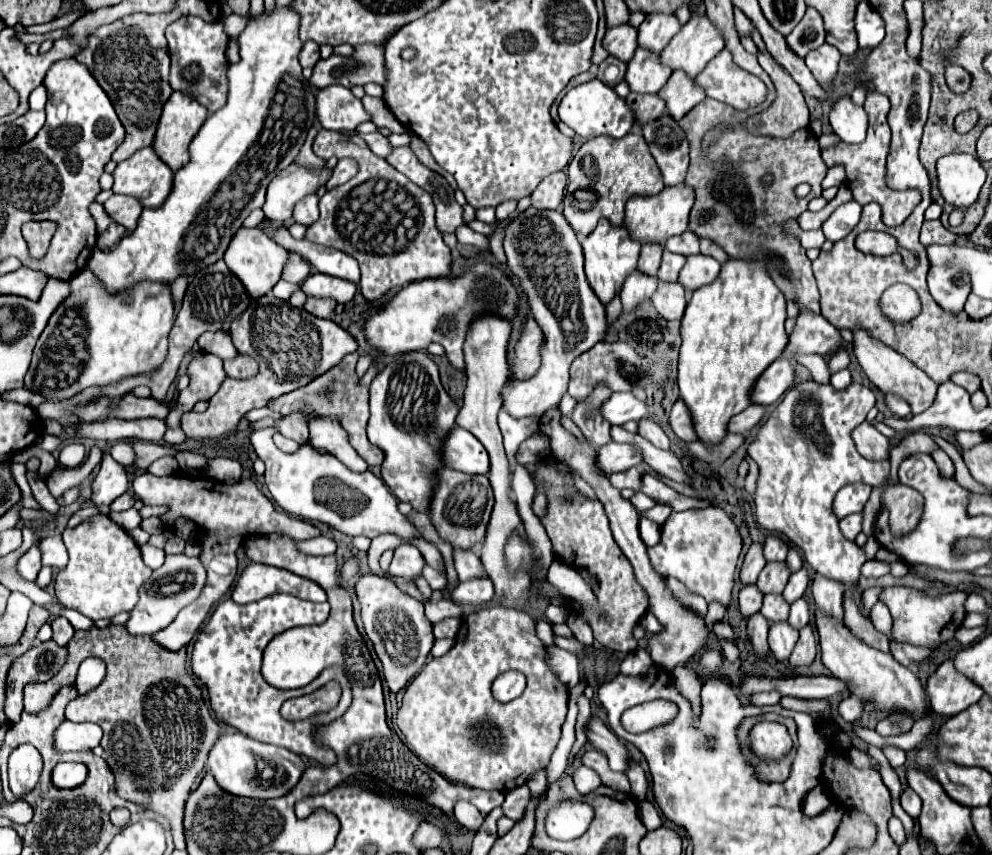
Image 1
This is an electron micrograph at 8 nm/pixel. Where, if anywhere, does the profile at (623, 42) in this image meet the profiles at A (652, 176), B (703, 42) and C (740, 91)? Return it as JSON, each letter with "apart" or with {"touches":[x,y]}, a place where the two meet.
{"A":"apart","B":"apart","C":"apart"}

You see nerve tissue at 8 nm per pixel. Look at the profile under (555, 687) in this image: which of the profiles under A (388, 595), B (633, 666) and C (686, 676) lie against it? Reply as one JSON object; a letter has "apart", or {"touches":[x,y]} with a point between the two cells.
{"A":{"touches":[415,675]},"B":"apart","C":"apart"}

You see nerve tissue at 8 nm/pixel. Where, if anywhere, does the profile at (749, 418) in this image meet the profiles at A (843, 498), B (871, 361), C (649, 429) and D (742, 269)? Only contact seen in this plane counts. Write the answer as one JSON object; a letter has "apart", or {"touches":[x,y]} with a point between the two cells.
{"A":"apart","B":"apart","C":"apart","D":{"touches":[736,414]}}

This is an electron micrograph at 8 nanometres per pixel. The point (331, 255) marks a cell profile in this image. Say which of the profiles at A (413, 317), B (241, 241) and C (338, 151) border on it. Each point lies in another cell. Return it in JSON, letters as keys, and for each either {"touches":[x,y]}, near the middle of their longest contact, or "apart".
{"A":"apart","B":{"touches":[280,245]},"C":{"touches":[339,250]}}

